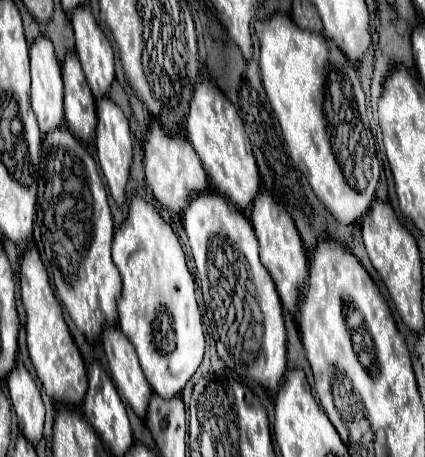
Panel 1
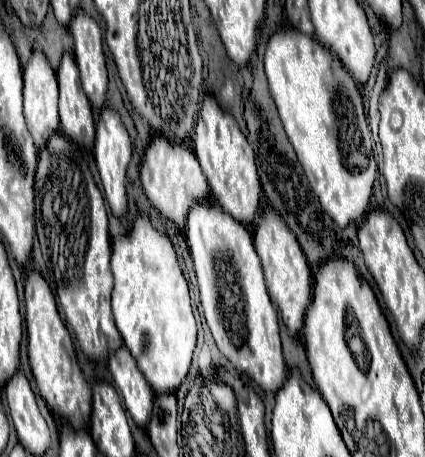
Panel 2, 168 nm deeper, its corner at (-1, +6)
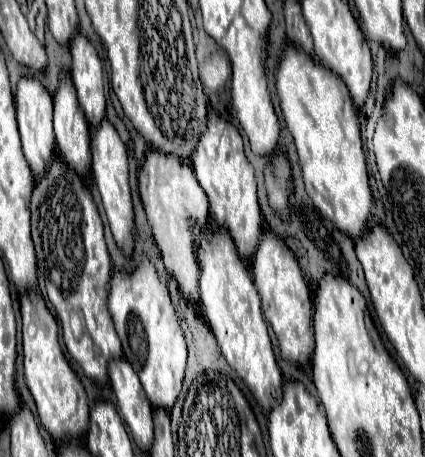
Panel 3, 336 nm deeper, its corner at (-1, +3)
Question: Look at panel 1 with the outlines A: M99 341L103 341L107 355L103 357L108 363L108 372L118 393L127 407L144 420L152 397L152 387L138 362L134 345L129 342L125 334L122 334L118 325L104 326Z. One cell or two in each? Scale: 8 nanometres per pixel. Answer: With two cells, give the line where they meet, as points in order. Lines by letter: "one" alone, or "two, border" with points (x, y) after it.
A: one

